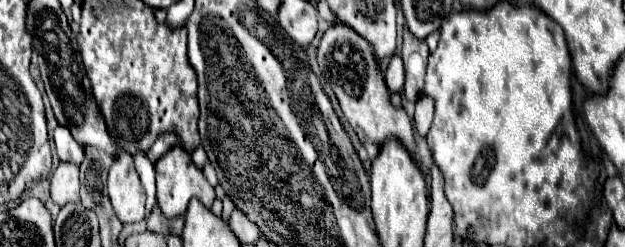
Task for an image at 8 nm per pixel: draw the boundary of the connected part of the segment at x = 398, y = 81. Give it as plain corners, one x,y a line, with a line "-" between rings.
393,56
391,64
385,70
385,78
387,78
387,86
393,92
401,92
401,86
405,84
405,68
401,62
401,56

